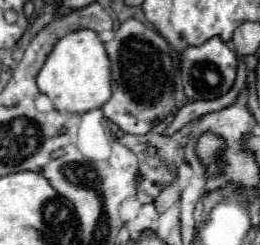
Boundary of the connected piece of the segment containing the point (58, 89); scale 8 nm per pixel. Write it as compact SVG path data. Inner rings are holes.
M76 30L60 38L38 74L38 88L62 112L68 110L82 114L92 108L100 108L112 96L112 84L110 60L98 34L94 30Z

